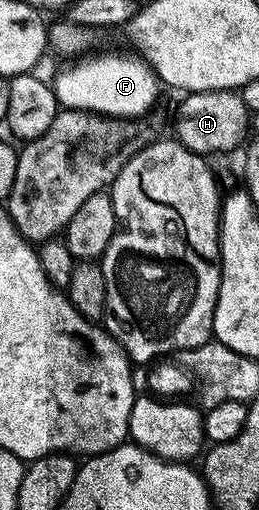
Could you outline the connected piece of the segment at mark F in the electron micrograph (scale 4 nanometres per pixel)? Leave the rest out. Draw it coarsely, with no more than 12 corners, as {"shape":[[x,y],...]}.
{"shape":[[85,58],[53,81],[62,109],[144,117],[161,86],[142,59]]}

